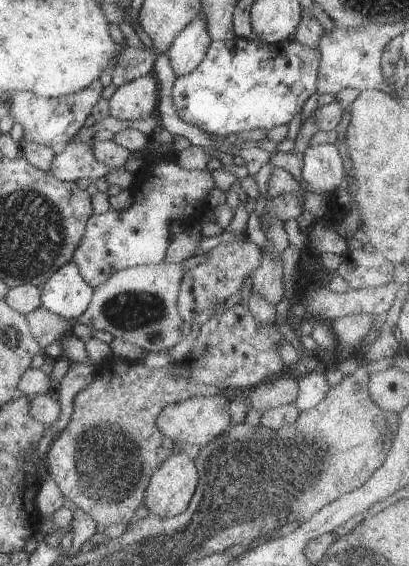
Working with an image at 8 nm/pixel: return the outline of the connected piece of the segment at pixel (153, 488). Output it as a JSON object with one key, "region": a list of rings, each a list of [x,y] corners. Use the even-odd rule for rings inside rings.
{"region":[[[183,451],[174,453],[153,473],[144,493],[144,505],[160,519],[176,518],[187,509],[198,483],[195,461]]]}

